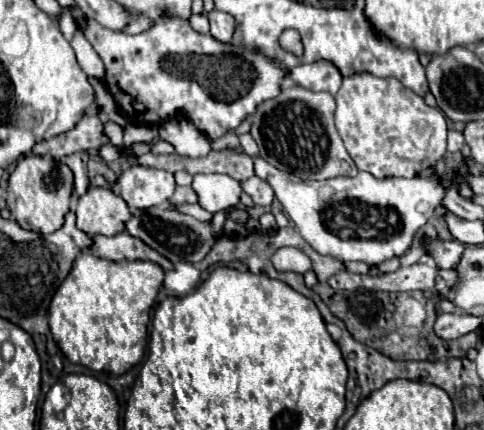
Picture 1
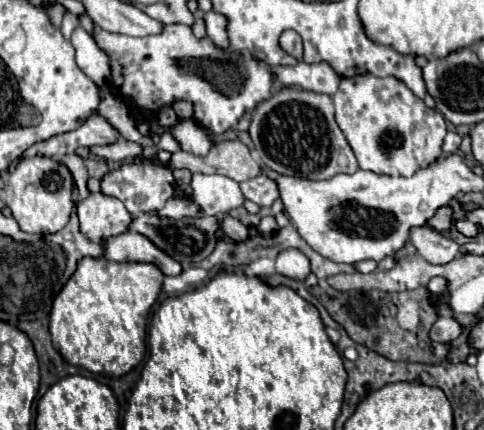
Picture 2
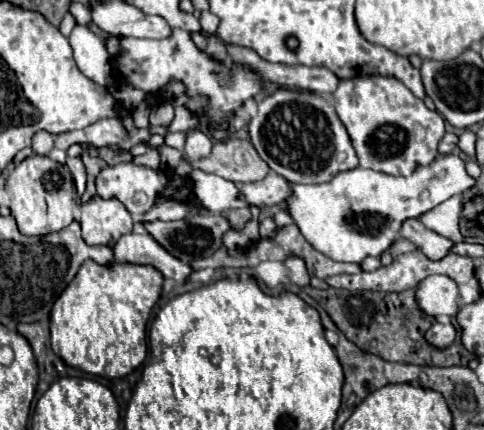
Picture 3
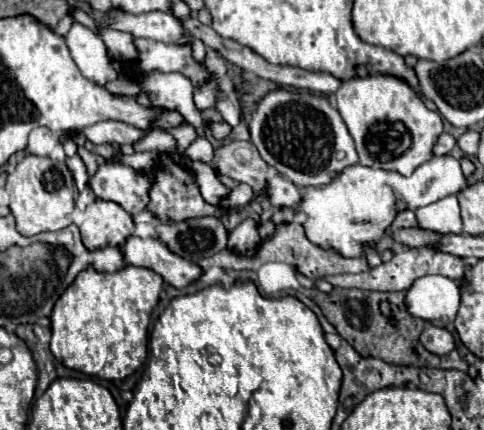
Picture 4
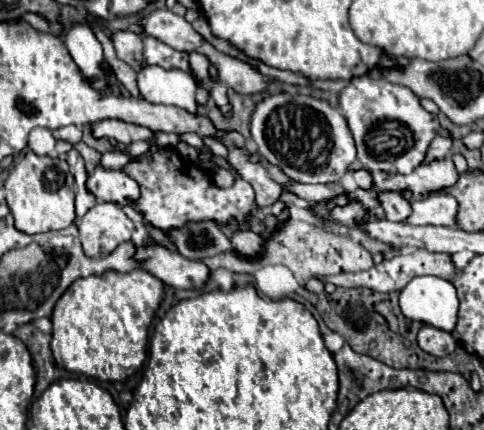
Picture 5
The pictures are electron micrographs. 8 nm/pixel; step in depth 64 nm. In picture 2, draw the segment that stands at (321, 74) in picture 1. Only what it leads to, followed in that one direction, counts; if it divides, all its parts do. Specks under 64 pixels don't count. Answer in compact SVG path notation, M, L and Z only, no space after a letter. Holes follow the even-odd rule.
M298 62L296 66L274 66L272 72L280 82L288 86L300 86L304 90L324 92L330 96L336 92L340 84L340 76L334 72L330 64L324 62L318 64Z

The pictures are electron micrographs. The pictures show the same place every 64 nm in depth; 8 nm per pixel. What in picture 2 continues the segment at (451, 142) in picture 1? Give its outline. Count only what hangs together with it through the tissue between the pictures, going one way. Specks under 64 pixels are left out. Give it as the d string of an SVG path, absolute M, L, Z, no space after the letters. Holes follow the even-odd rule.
M448 132L442 150L444 150L446 154L456 154L458 148L460 148L460 142L462 142L462 136L460 136L460 134L456 134L456 132Z

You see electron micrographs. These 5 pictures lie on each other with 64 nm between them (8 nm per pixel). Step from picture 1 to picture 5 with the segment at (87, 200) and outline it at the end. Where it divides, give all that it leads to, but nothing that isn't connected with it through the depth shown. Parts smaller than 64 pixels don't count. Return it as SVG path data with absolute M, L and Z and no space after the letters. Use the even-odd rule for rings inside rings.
M98 202L82 216L78 230L84 252L98 258L110 254L118 244L128 242L134 224L118 204Z

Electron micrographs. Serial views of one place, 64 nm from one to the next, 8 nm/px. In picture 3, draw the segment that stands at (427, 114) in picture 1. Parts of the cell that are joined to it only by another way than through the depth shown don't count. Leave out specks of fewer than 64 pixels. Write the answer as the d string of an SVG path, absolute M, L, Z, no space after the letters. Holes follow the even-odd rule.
M358 76L340 80L334 108L342 120L362 168L390 176L410 176L418 166L430 164L446 132L444 118L416 98L398 78Z

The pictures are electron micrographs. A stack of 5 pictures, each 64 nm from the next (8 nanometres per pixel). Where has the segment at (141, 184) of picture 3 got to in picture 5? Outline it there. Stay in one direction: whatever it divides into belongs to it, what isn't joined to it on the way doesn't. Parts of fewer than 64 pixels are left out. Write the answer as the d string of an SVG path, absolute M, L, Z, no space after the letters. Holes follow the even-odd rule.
M98 166L88 176L86 188L102 202L114 202L118 206L130 206L140 198L140 184L124 170L106 170Z

